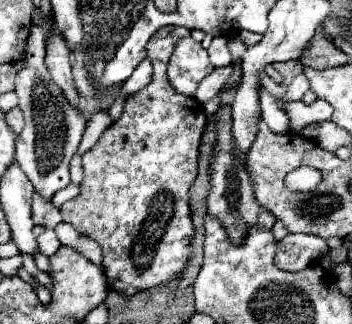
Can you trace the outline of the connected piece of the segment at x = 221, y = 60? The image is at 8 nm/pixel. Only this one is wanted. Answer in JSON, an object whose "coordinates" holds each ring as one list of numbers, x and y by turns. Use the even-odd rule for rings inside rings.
{"coordinates":[[216,36,208,48,208,54,210,54,210,62,214,66,228,66,232,62,232,56,226,48,226,38,224,36]]}

